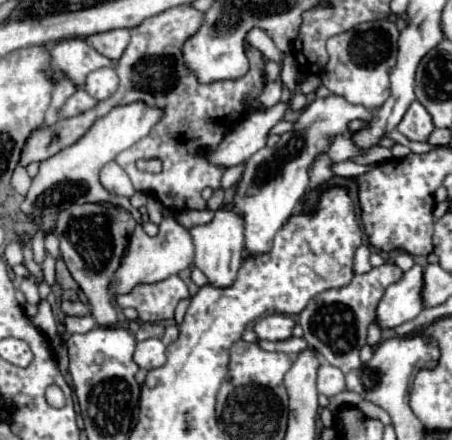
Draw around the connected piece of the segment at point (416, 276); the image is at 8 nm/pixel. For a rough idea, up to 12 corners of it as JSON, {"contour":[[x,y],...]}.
{"contour":[[423,267],[393,283],[379,307],[381,327],[415,319],[423,307]]}

